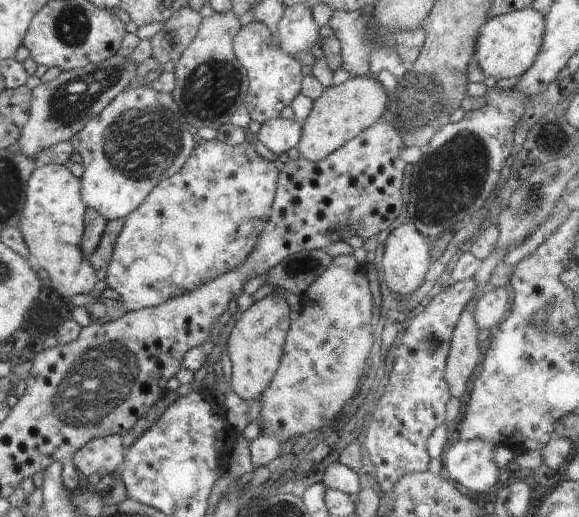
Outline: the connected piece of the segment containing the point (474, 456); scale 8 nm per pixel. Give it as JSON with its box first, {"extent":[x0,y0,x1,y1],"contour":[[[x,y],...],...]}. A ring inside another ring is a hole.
{"extent":[442,439,500,493],"contour":[[[482,439],[459,440],[458,443],[452,446],[452,449],[445,451],[446,457],[442,459],[442,462],[452,481],[456,481],[458,485],[462,485],[470,491],[484,493],[490,487],[494,487],[498,477],[500,477],[498,467],[494,463],[494,449],[495,446],[491,446],[490,443],[486,443]]]}

